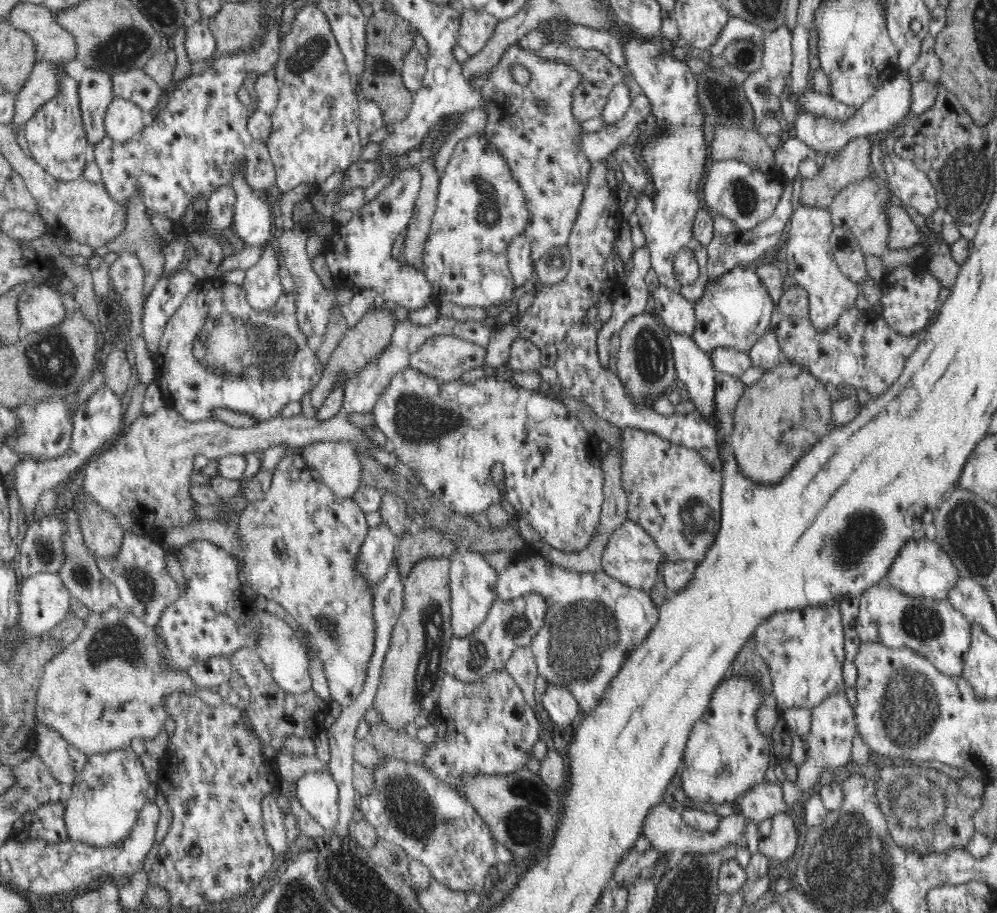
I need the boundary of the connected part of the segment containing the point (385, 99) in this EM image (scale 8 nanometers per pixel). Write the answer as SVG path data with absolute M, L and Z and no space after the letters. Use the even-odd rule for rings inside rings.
M384 8L374 11L366 25L367 49L364 72L357 79L355 88L359 99L372 99L382 111L382 119L386 125L403 121L413 103L413 93L404 86L401 70L405 54L414 47L415 33L418 33L408 21L393 16Z

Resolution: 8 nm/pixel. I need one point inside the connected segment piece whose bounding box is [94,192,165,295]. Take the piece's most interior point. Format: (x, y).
(139, 238)

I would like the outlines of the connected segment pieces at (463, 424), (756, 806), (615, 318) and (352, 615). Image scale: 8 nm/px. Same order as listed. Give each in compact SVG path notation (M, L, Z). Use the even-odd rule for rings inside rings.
M408 366L393 377L390 385L375 404L372 415L374 415L377 427L387 436L389 449L396 454L400 468L405 472L409 472L409 470L415 472L415 476L417 476L417 480L421 482L421 485L426 490L430 490L434 497L437 497L440 502L444 502L461 519L469 518L470 514L486 512L488 507L493 504L500 504L500 491L494 485L492 477L490 477L492 466L496 462L500 462L505 472L504 490L507 500L515 508L518 518L526 519L528 524L539 532L540 537L546 544L553 546L556 550L562 550L562 552L580 551L588 546L588 543L595 535L596 527L600 522L601 506L604 500L604 493L602 493L604 484L602 459L592 450L592 446L590 446L591 434L584 428L582 422L576 416L570 414L563 403L560 404L558 400L548 398L548 394L542 395L536 389L517 387L500 375L490 379L484 378L473 384L464 384L463 381L443 383Z
M765 780L754 786L752 790L746 790L735 801L735 805L736 813L743 814L759 826L774 814L790 810L784 801L780 786Z
M622 284L620 294L616 296L616 300L613 302L612 317L597 331L598 359L607 370L608 367L613 365L607 344L610 337L619 333L622 326L626 325L627 321L630 321L634 316L649 312L649 305L648 294L626 294L624 284Z
M286 453L273 469L270 489L264 498L248 502L236 520L237 539L241 546L240 589L252 588L292 614L322 661L331 700L336 700L342 707L350 706L367 681L375 643L374 588L359 574L355 564L369 530L364 511L354 499L338 497L322 479L314 479L302 455Z

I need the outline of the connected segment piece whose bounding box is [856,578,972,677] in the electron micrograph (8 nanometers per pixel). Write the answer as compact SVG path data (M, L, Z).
M886 578L859 596L856 632L862 641L881 643L893 649L915 650L950 677L963 674L964 656L972 636L970 621L948 600L908 596L890 585Z

